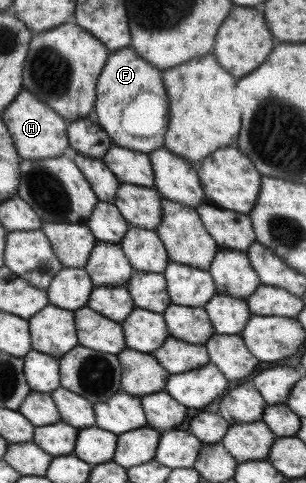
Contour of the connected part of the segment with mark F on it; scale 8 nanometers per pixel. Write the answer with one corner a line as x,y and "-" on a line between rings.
129,47
108,53
105,66
97,79
95,87
96,98
92,110
92,118
109,136
113,145
147,154
151,153
154,149
162,147
166,127
161,128
159,133
146,138
131,136
125,133
120,127
122,110
132,98
144,92
153,93
159,97
159,99
162,99
163,103
168,103
159,70
155,70
155,68
149,66
148,62
141,60

